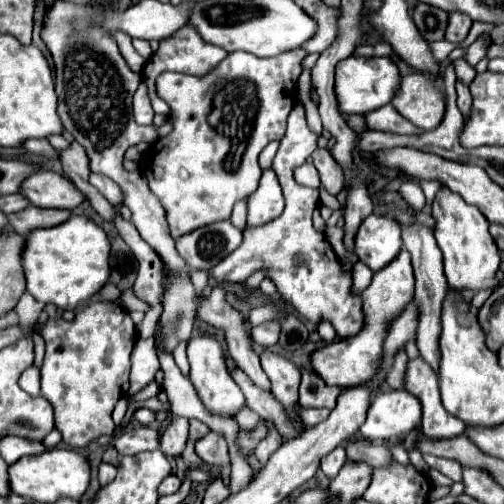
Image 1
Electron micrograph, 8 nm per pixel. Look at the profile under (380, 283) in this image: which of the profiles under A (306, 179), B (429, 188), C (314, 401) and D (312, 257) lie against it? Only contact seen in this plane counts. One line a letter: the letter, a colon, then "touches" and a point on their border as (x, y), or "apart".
A: apart
B: apart
C: touches (322, 379)
D: touches (364, 321)

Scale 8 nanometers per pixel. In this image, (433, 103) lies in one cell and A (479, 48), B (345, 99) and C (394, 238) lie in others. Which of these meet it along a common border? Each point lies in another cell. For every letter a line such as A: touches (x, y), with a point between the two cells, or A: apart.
A: apart
B: touches (396, 90)
C: apart

